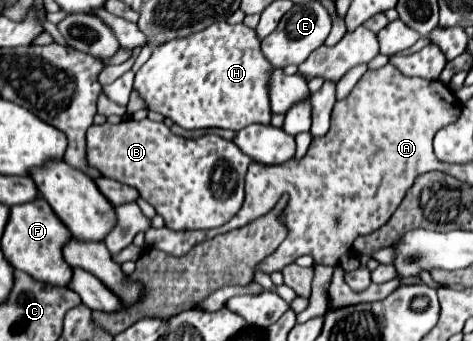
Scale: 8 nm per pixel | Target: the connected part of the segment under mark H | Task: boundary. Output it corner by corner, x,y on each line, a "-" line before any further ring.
225,21
213,23
201,33
191,33
189,37
173,39
165,45
153,47
151,57
135,73
135,91
145,101
147,111
157,111
169,117
183,129
231,129
239,131
247,125
271,123
269,109
269,81
273,67
259,49
259,39
253,29
245,25
229,25

